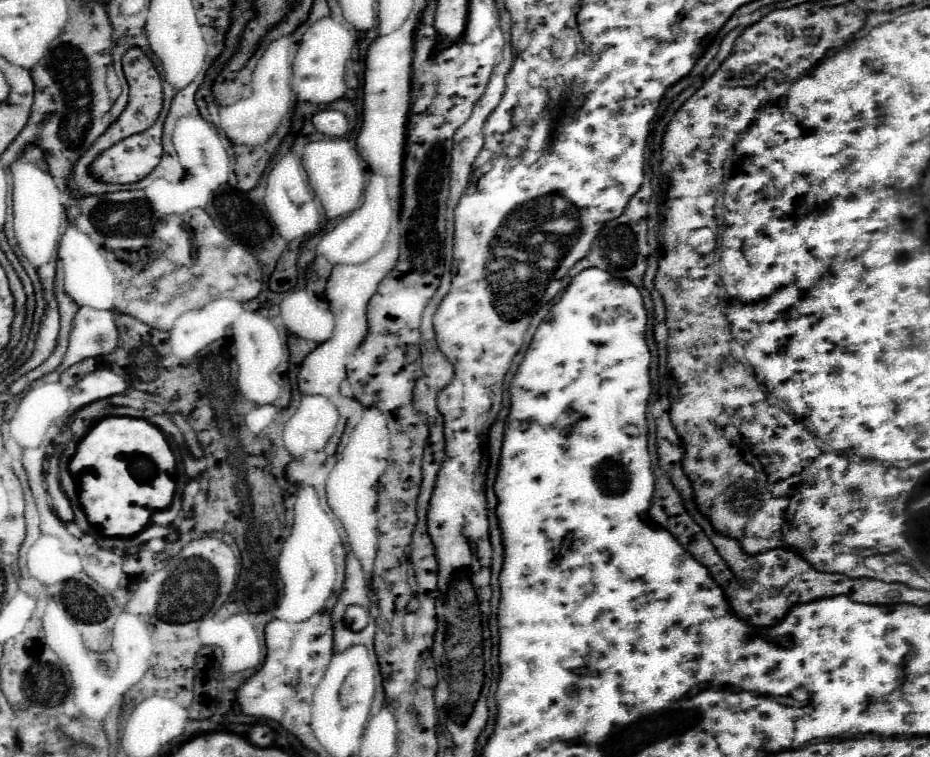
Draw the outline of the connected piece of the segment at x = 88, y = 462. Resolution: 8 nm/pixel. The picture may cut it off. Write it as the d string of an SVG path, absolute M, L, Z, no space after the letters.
M106 416L100 422L96 422L88 430L88 434L80 440L68 468L80 486L80 504L82 510L86 512L88 522L100 526L106 536L128 538L146 528L156 510L164 510L170 506L174 494L174 482L172 482L174 464L176 460L170 452L170 446L164 434L154 424L142 418Z

